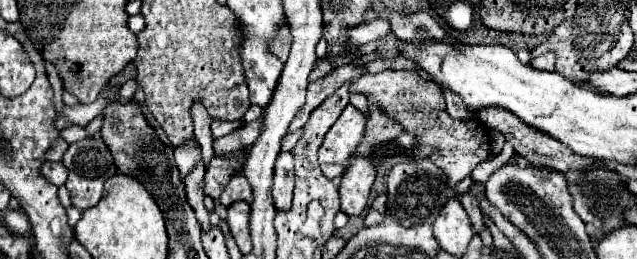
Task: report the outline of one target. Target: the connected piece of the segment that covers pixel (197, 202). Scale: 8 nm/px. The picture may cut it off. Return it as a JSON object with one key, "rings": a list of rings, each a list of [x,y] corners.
{"rings":[[[200,160],[198,166],[194,166],[194,170],[188,174],[188,178],[184,180],[184,186],[186,186],[186,198],[188,198],[188,204],[192,206],[192,210],[196,212],[196,218],[202,226],[210,226],[210,218],[208,218],[208,210],[204,206],[204,192],[202,192],[202,186],[204,186],[204,172],[206,172],[206,166],[204,162]]]}

